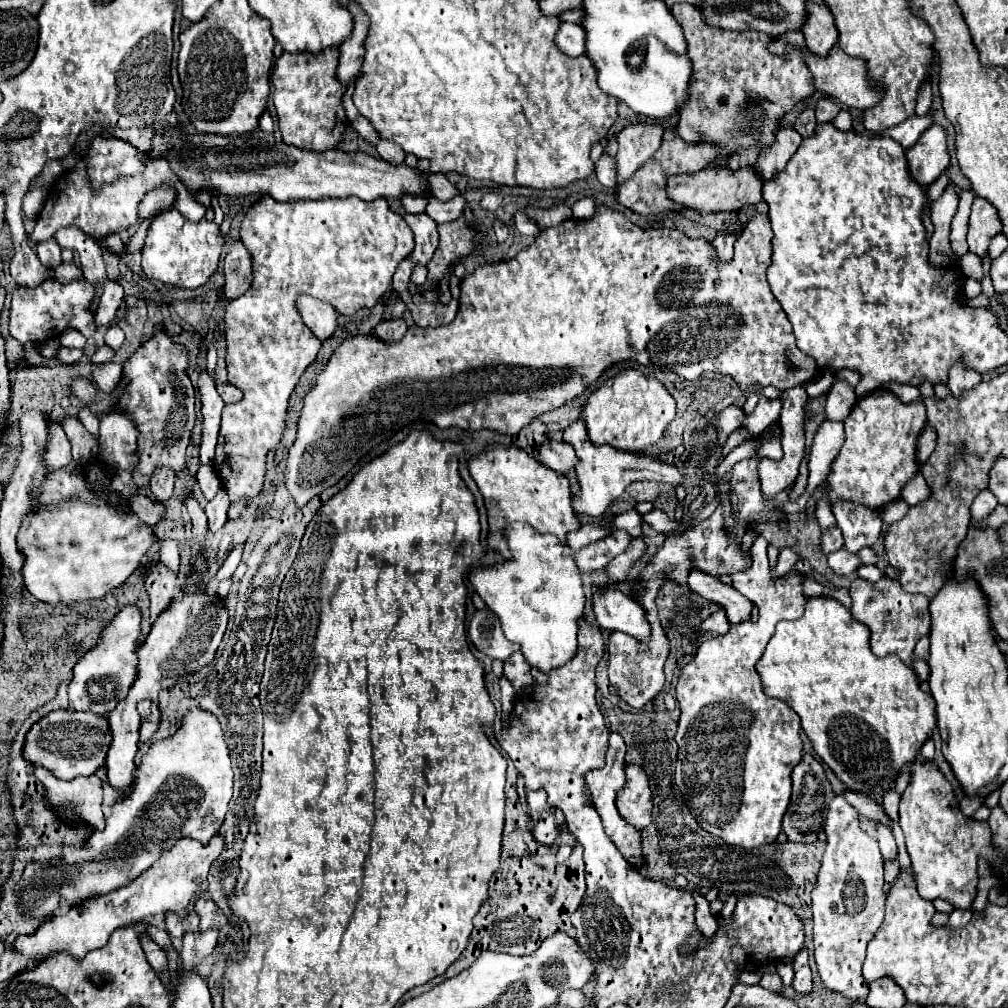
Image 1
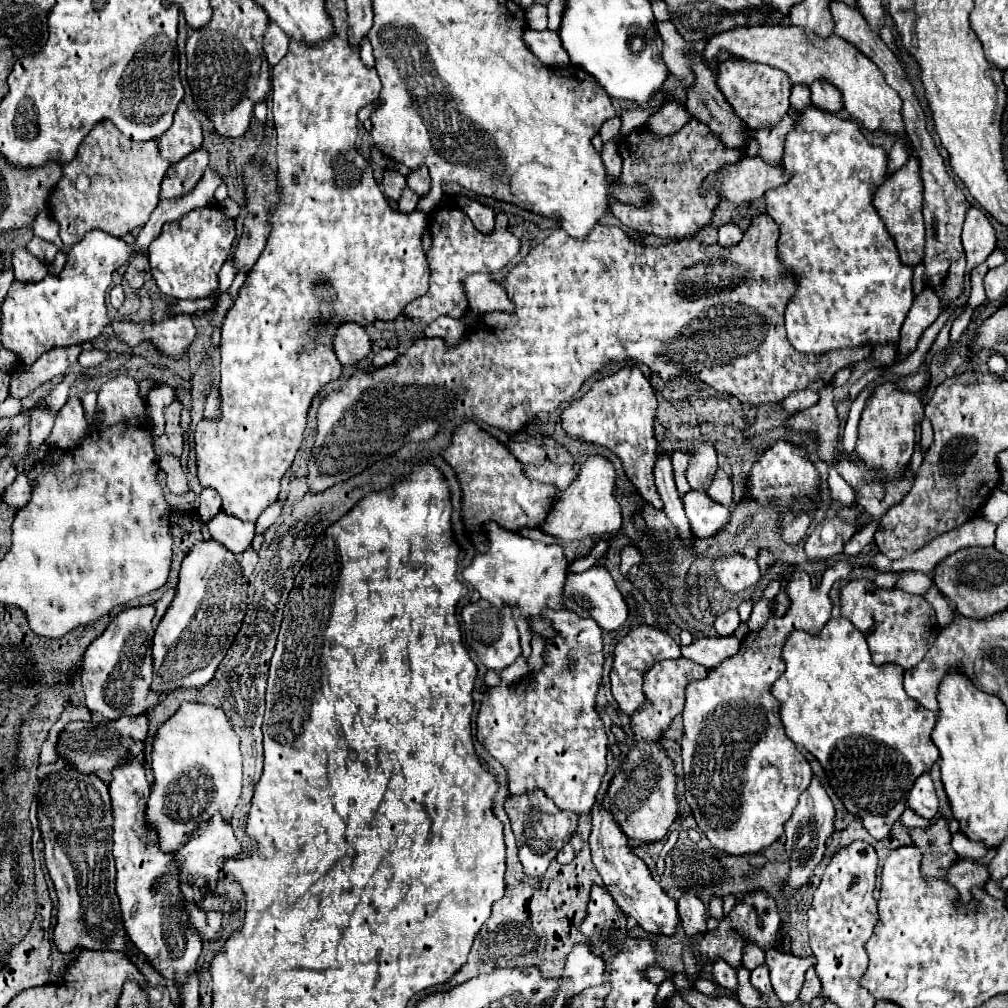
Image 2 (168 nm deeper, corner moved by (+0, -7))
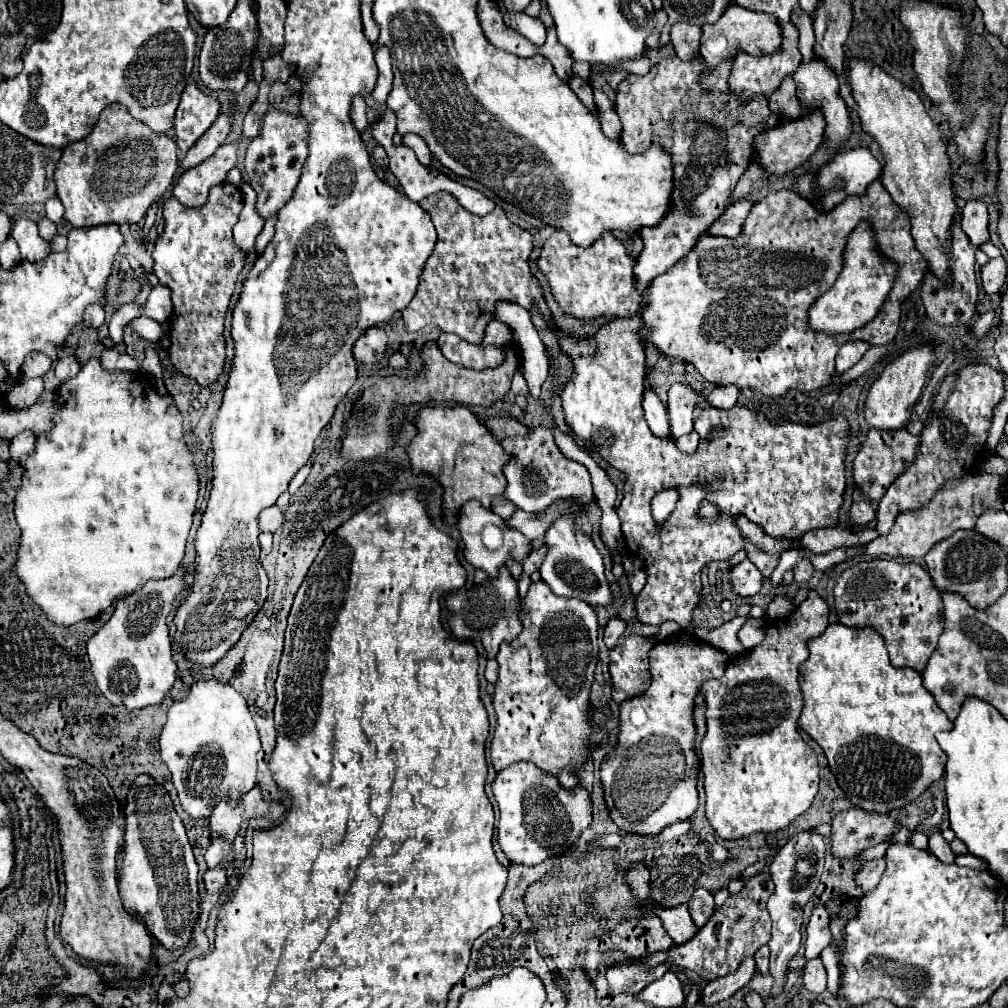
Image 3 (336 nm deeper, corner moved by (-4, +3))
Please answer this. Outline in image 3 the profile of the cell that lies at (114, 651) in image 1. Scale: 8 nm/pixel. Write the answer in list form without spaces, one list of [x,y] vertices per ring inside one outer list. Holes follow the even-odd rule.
[[[189,568],[177,570],[171,578],[149,580],[139,592],[119,598],[109,622],[87,642],[93,676],[101,694],[111,704],[125,704],[129,710],[147,708],[159,704],[173,686],[177,664],[171,658],[171,638],[165,618],[175,598],[187,590],[185,574],[193,572]]]

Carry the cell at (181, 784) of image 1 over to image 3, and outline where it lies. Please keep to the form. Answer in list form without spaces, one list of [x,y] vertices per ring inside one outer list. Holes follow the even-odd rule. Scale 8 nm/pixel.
[[[215,678],[195,682],[189,690],[189,696],[169,708],[159,744],[161,744],[161,758],[173,774],[173,784],[177,788],[181,806],[193,818],[211,816],[211,810],[215,808],[223,792],[229,792],[231,804],[237,804],[239,798],[255,786],[257,752],[261,750],[261,740],[255,720],[249,712],[247,700],[231,684],[221,684]]]

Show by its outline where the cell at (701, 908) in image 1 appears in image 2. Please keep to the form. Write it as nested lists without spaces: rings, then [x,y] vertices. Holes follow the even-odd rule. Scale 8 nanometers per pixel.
[[[715,960],[715,964],[711,964],[711,976],[723,988],[727,988],[731,992],[737,992],[737,970],[731,968],[727,962]]]

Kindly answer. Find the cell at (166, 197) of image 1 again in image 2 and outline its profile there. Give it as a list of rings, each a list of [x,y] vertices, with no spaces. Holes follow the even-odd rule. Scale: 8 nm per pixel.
[[[203,148],[199,152],[193,152],[187,158],[183,158],[179,164],[171,164],[167,170],[167,176],[161,182],[159,198],[175,200],[175,198],[181,198],[183,194],[191,192],[191,188],[195,188],[195,184],[203,176],[207,164],[209,164],[209,156]]]

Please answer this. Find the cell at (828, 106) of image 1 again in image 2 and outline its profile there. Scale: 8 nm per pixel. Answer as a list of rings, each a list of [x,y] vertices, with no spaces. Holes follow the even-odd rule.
[[[815,80],[809,88],[811,88],[811,102],[815,108],[821,108],[823,112],[829,112],[829,114],[837,114],[843,108],[839,90],[829,82]]]

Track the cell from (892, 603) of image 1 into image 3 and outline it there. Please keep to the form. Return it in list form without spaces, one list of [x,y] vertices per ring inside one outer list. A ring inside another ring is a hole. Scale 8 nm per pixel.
[[[867,560],[847,568],[835,584],[835,612],[851,628],[873,628],[883,636],[897,668],[925,670],[943,632],[943,600],[927,570],[911,560]]]

